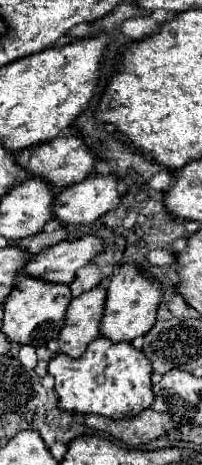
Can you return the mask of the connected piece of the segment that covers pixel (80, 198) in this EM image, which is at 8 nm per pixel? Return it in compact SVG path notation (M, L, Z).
M93 174L61 190L55 198L55 218L65 224L91 224L121 204L115 174Z

